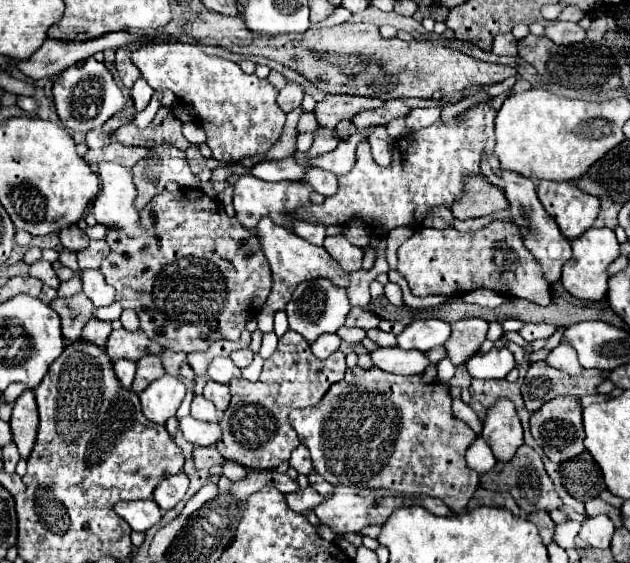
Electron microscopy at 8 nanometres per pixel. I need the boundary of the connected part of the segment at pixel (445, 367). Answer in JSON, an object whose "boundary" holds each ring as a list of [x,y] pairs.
{"boundary":[[[441,359],[437,363],[437,383],[445,385],[447,393],[449,393],[449,381],[453,379],[453,375],[455,375],[455,365],[449,359]]]}

